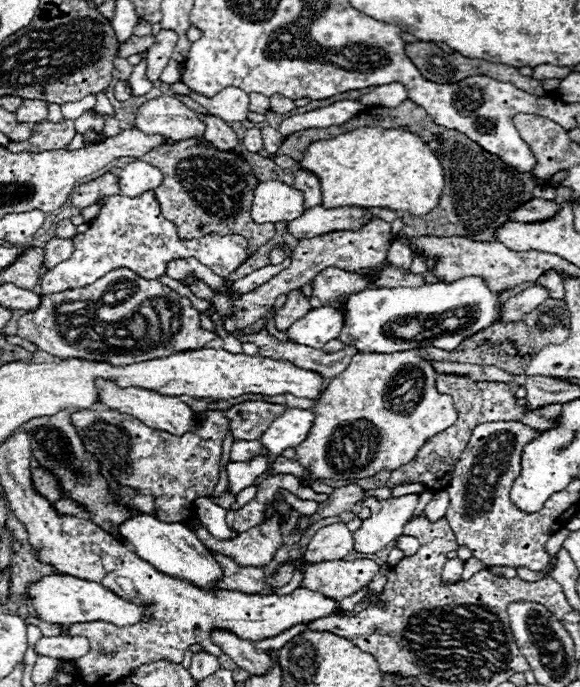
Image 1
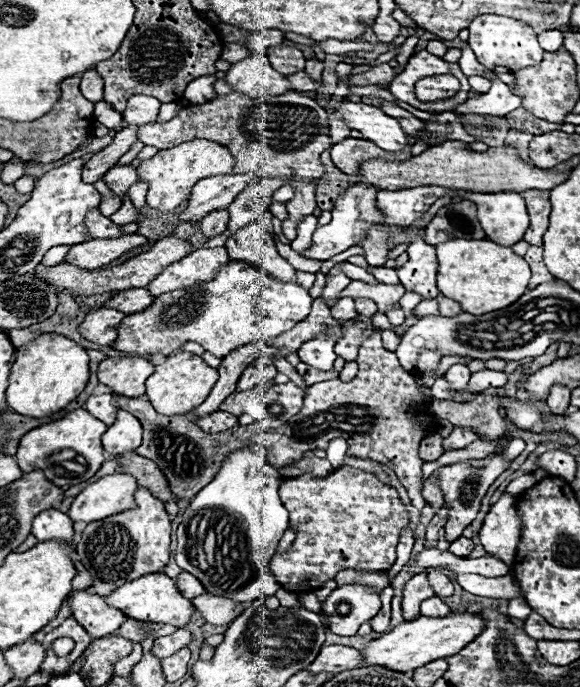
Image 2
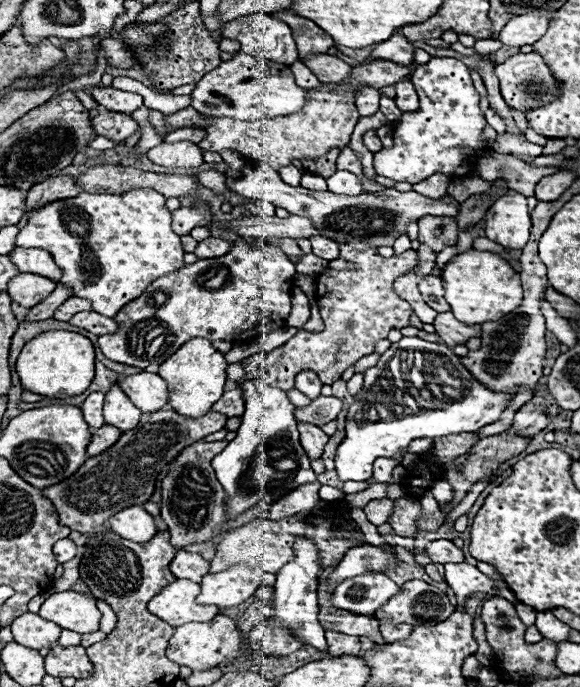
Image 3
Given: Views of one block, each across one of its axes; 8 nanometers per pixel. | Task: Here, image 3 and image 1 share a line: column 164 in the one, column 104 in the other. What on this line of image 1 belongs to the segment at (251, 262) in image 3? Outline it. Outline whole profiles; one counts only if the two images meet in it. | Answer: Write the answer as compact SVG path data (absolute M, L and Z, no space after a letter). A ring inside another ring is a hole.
M116 268L108 272L108 276L102 276L100 280L96 280L96 284L90 284L88 288L74 288L68 292L56 292L52 296L48 294L42 296L38 310L26 312L24 316L18 318L18 336L30 340L40 350L60 356L60 358L86 358L86 360L110 362L118 366L132 364L132 362L144 362L144 360L152 360L158 356L170 356L182 350L198 350L216 338L212 330L204 330L200 326L198 310L192 306L188 298L180 296L178 292L160 284L158 280L144 280L128 268ZM118 282L124 284L122 302L106 304L102 296Z

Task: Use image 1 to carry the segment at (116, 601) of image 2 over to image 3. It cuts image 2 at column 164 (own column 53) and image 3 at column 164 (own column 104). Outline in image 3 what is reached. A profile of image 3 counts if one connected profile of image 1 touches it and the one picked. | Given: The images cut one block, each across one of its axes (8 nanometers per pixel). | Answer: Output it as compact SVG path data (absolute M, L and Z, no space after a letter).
M180 578L164 586L148 602L148 610L174 628L188 622L210 622L218 614L218 608L196 604L194 600L198 592L200 592L200 584Z

